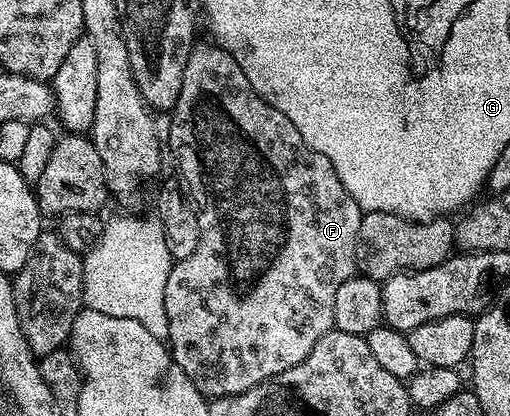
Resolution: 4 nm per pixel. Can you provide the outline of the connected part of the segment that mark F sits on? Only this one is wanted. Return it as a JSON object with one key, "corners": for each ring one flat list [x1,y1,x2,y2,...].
{"corners":[[202,42,195,43,194,49,188,54,188,62,184,66,184,78,180,86,180,94,176,98,169,116,170,144,174,147,175,154,178,155,178,168,182,171,183,176,181,176,181,179,188,189,189,199,198,213,198,221,200,222,200,242,196,242,196,251,189,258,177,261,171,267,168,274,168,282,164,286,164,314,168,314,168,334,166,335,166,340,170,350,170,359,173,360,176,366,180,366,180,370,184,370,184,374,188,374,192,386,196,386,196,390,200,395,207,398,235,396,252,386,256,386,260,382,264,382,268,378,272,378,276,374,284,374,284,370,292,370,292,366,304,362,304,358,308,358,308,354,312,354,312,346,316,346,316,342,320,342,320,338,324,338,324,334,332,331,334,328,332,309,336,307,336,290,340,290,340,285,348,282,348,278,355,275,358,267,356,262,356,234,360,234,360,222,364,213,362,207,356,202,356,198,352,198,352,194,348,194,348,190,344,190,344,182,340,182,340,178,336,178,336,170,332,170,332,163,328,162,328,158,324,158,323,154,316,154,316,150,312,150,306,145,304,138,300,138,300,130,296,130,296,126,292,126,292,122,288,122,288,118,284,118,284,114,280,114,280,110,276,110,271,104,264,102,264,98,260,98,256,94,256,90,252,90,248,78,244,78,244,70,240,70,237,62,213,42,207,42,207,44,202,44]]}

